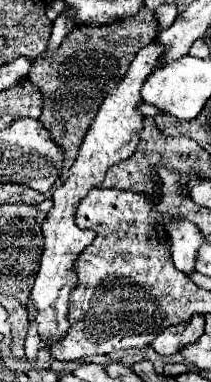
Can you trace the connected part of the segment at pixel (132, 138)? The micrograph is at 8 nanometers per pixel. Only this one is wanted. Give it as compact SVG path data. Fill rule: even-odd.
M159 42L147 44L137 52L127 74L119 82L119 86L113 88L105 96L103 104L99 106L99 112L97 112L91 128L83 140L83 148L79 150L79 156L77 156L75 164L71 166L69 178L65 180L65 184L61 188L57 188L53 192L53 208L47 212L47 218L41 228L43 238L45 238L41 268L37 272L35 286L31 290L31 298L35 300L35 304L39 308L35 322L39 326L39 336L43 342L59 340L69 330L69 322L67 322L69 296L71 296L71 290L75 288L75 280L77 280L73 264L75 264L79 252L83 252L85 244L95 238L95 232L77 228L77 224L73 220L75 208L77 208L79 200L89 190L97 188L103 182L103 176L109 166L119 164L119 160L125 160L127 156L131 156L135 152L135 148L139 144L139 134L143 130L143 114L139 112L139 106L143 104L141 86L147 80L147 76L155 70L159 60L163 58L163 52L165 52L165 48Z

